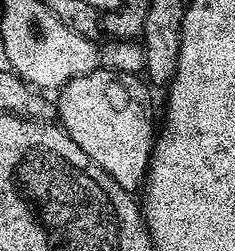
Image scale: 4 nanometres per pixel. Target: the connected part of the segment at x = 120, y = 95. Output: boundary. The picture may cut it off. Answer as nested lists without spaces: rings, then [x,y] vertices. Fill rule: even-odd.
[[[99,66],[94,72],[88,72],[69,81],[60,89],[61,101],[56,101],[55,108],[59,113],[62,127],[68,132],[69,137],[77,143],[79,150],[87,154],[100,168],[107,170],[119,186],[123,186],[133,194],[144,185],[149,170],[149,158],[153,155],[153,142],[155,139],[155,124],[153,128],[153,108],[145,101],[145,88],[140,84],[140,79],[129,74],[118,75],[110,72],[108,68]]]

